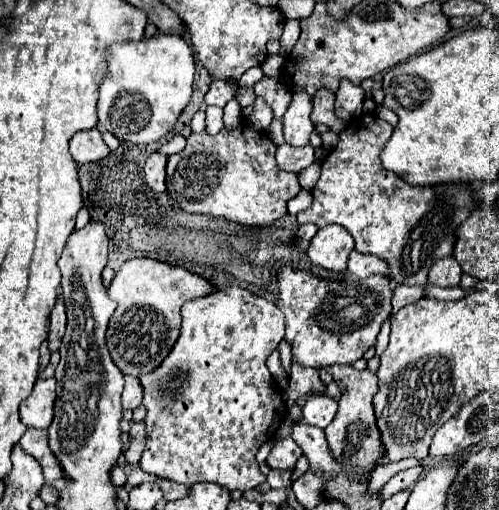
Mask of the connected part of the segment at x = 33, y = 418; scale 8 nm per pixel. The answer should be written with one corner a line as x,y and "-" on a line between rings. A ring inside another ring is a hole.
37,379
33,393
21,403
21,421
27,427
47,431
53,421
55,403
55,379

